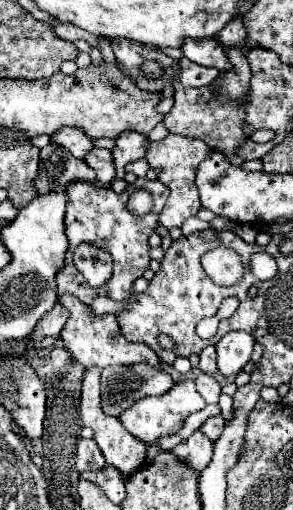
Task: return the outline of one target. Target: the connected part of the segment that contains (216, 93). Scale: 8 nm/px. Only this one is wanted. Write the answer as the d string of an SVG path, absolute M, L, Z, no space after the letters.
M232 48L228 52L228 58L232 62L232 70L224 72L214 84L202 86L202 88L182 88L179 82L178 62L172 64L174 82L174 106L164 116L164 126L172 134L182 134L186 138L200 138L204 140L212 150L218 150L226 156L232 156L238 152L242 140L246 140L246 134L242 134L242 124L246 118L246 96L250 92L250 64L246 56Z

